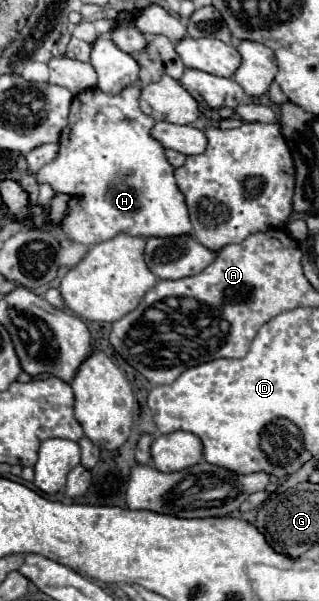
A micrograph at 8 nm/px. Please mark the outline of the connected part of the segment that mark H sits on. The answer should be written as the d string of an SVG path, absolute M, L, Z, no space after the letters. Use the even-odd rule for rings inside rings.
M131 85L119 95L105 95L99 89L75 95L67 129L69 141L59 141L59 155L37 173L37 181L49 183L55 193L73 195L69 215L61 225L71 241L95 245L119 233L143 239L191 233L185 197L175 183L163 145L151 137L155 119L139 109L139 93L141 89Z

